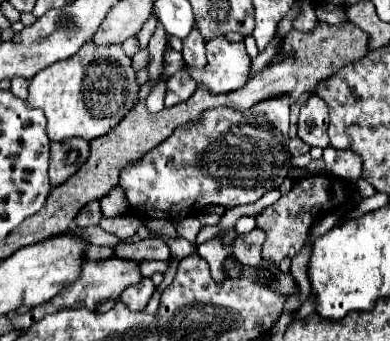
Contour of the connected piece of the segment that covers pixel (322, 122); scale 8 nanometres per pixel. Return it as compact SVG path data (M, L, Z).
M311 95L299 113L299 137L311 147L329 147L329 113L321 97Z

